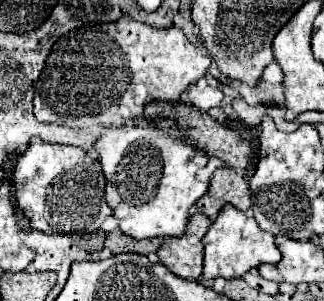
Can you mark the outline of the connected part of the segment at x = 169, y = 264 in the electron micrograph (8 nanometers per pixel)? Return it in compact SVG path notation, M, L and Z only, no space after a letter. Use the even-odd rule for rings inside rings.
M202 212L190 216L184 236L166 238L156 252L160 262L180 278L196 280L202 274L204 264L204 244L202 238L210 226L210 218Z

